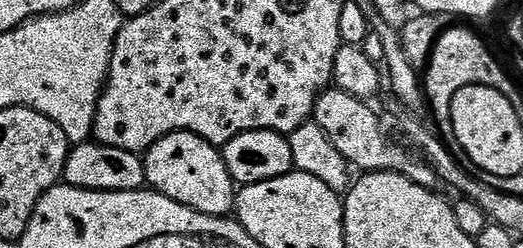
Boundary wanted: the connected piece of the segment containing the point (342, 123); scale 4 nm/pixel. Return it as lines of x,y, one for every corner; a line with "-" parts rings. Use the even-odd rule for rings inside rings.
329,88
317,97
311,118
326,134
330,146
346,159
350,167
358,166
358,171
361,172
390,170
396,174
407,176
407,180
411,180
423,188
436,191
439,179
433,167
429,162
418,157
416,153
408,154
401,146
389,146
388,140
385,139
385,130
381,127
376,112
369,106
372,105
364,98
356,98
342,90

